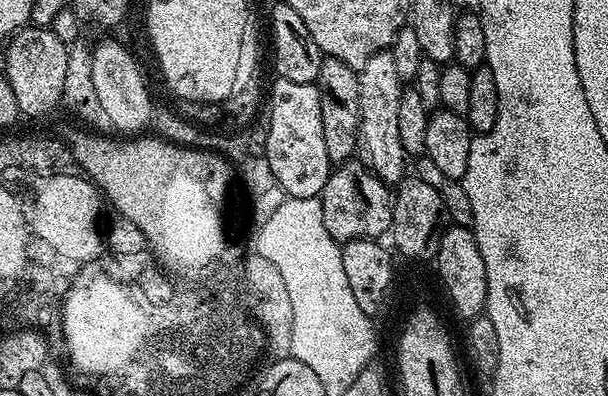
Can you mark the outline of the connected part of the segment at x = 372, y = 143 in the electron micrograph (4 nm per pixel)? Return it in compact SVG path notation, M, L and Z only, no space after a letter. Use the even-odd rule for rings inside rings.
M380 51L365 63L363 69L358 70L359 75L359 98L361 99L361 119L359 120L359 139L361 142L361 153L364 153L366 164L376 177L382 179L388 187L398 186L405 176L408 158L405 156L400 132L397 128L397 111L399 111L402 95L405 90L405 83L397 75L397 67L393 63L393 55L389 51Z

